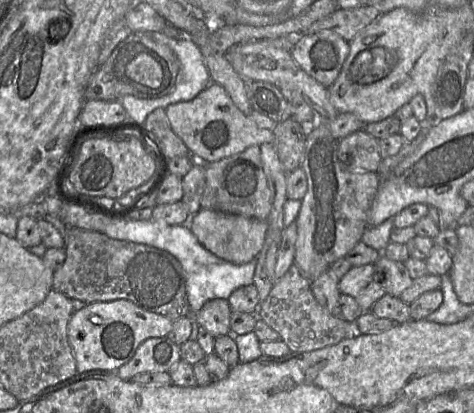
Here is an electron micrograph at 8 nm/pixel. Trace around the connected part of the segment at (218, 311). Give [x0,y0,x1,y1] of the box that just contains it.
[194,298,231,355]

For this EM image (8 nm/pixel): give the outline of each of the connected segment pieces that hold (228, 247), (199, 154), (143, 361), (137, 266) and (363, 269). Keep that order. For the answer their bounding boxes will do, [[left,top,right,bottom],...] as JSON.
[[182,209,269,265],[165,82,274,164],[115,337,181,380],[53,228,189,321],[338,264,386,313]]

